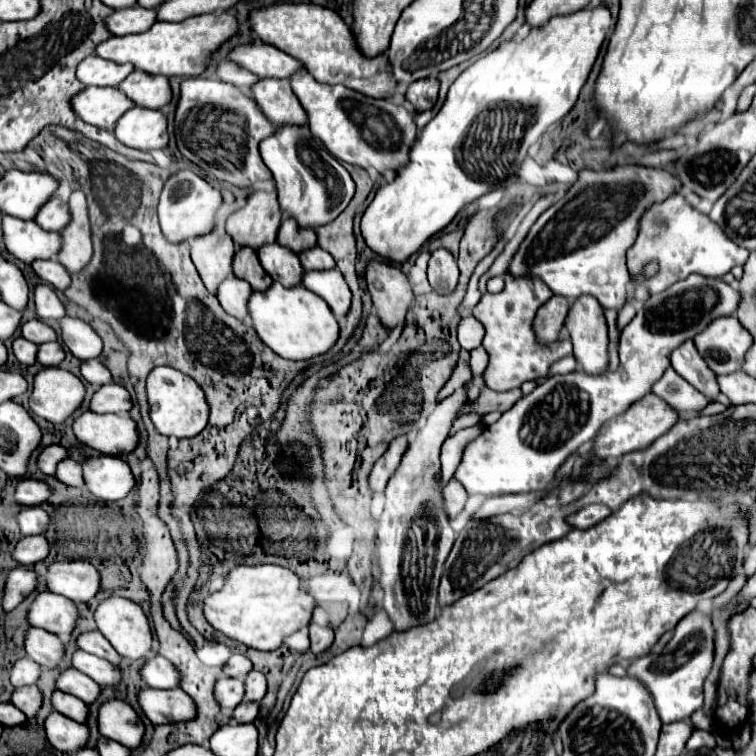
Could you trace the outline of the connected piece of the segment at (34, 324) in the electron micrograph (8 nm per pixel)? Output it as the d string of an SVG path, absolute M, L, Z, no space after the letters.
M39 319L21 323L19 331L21 331L21 337L29 339L35 345L41 345L41 343L47 343L47 341L55 341L57 339L57 333L51 327L47 327L43 321L39 321Z

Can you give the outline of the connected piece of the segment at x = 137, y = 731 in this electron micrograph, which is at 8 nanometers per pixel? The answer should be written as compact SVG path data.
M107 699L97 711L97 725L103 737L123 743L125 747L137 747L145 733L145 725L133 711L133 707L119 699Z

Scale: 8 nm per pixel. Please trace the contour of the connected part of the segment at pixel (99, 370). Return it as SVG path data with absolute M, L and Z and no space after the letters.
M89 359L81 363L81 375L85 381L89 381L91 385L103 385L111 381L111 373L109 369L99 361L99 359Z

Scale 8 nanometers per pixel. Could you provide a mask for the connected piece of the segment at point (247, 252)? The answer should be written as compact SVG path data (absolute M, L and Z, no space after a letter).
M237 247L233 257L233 273L239 279L245 279L257 291L265 291L273 283L273 279L261 267L255 249L251 247Z

